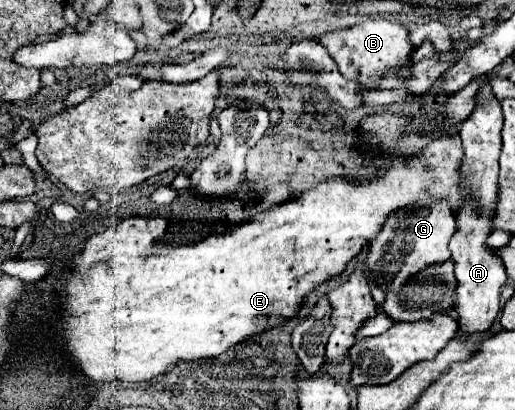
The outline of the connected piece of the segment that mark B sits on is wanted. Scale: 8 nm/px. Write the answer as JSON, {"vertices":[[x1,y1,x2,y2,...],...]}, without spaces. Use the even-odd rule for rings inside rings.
{"vertices":[[369,19,369,21,357,23,353,27,329,31,329,33,321,35,317,41,335,59,335,63,339,65,339,71,343,73,343,77,347,77,347,79,363,79,361,83,365,87,375,89,373,81,377,81,389,69,395,69,397,75,409,75,409,71,401,71,407,55,411,53,409,31,405,27,401,27,401,25,391,23,391,21]]}

